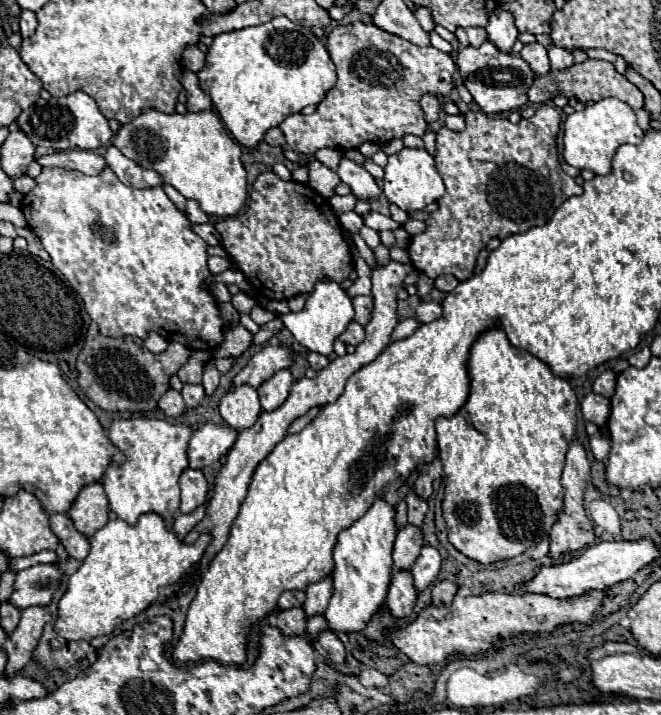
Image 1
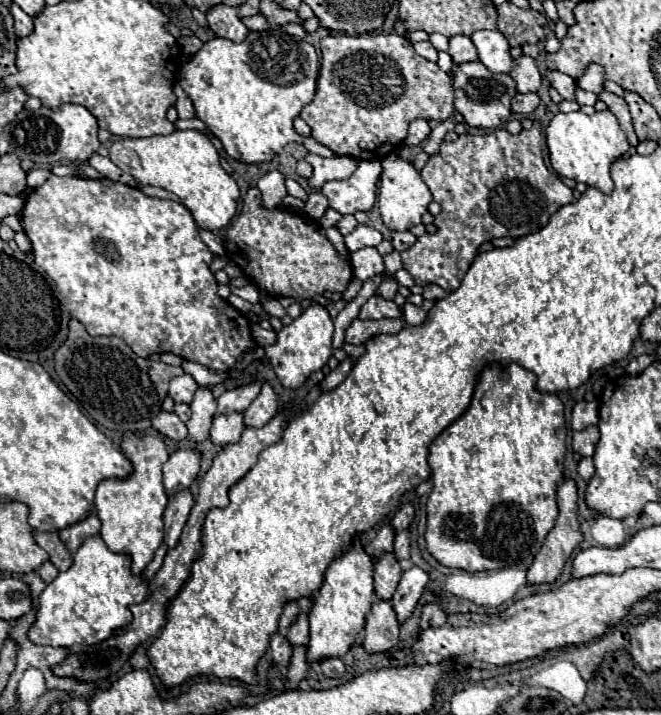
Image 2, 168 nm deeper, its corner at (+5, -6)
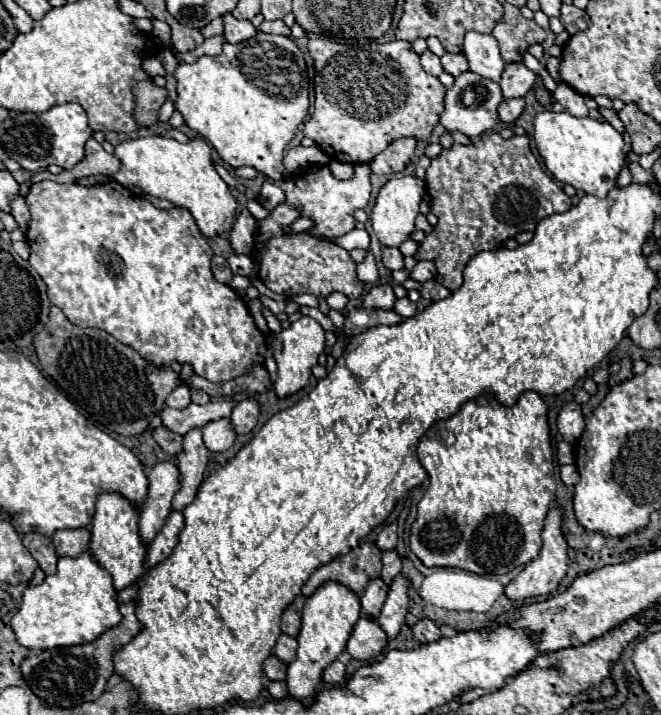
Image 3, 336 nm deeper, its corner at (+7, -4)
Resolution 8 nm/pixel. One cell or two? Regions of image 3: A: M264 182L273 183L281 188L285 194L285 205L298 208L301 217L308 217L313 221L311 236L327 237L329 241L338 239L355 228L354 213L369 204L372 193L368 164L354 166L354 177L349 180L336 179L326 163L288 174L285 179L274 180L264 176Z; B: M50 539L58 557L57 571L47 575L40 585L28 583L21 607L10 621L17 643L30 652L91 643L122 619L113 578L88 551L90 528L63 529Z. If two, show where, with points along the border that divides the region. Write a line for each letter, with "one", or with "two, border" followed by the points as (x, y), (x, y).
A: one
B: two, border (87, 551), (74, 557), (61, 556), (58, 558)

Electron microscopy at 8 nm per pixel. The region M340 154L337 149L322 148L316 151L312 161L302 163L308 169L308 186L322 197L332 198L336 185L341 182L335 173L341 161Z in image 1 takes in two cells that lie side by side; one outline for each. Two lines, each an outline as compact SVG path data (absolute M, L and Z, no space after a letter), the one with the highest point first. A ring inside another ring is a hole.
M322 148L316 151L313 157L320 161L320 163L323 163L325 167L328 167L328 169L336 171L341 161L340 154L341 151L338 151L337 149Z
M315 158L302 165L308 169L308 186L322 197L332 198L336 185L341 182L340 178L337 178L337 173Z

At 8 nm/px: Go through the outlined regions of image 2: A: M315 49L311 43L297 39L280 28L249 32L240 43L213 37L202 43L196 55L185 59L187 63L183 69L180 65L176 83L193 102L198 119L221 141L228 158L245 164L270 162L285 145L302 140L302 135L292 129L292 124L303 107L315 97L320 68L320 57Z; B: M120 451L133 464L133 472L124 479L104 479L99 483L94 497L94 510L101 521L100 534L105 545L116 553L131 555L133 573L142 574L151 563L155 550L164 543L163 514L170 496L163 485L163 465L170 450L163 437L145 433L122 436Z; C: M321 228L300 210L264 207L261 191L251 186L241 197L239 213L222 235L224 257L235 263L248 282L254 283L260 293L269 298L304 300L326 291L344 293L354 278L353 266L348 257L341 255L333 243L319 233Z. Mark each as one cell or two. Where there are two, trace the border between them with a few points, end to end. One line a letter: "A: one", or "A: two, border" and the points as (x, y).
A: one
B: one
C: one

